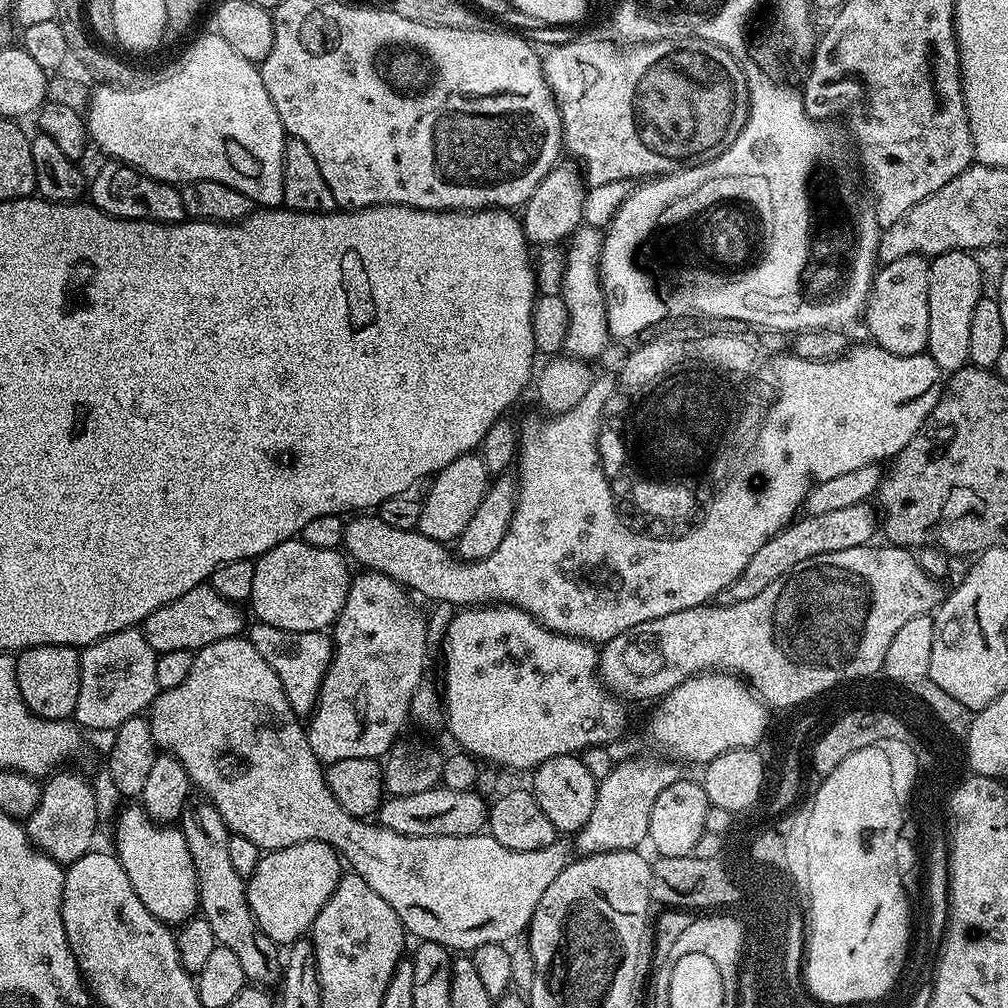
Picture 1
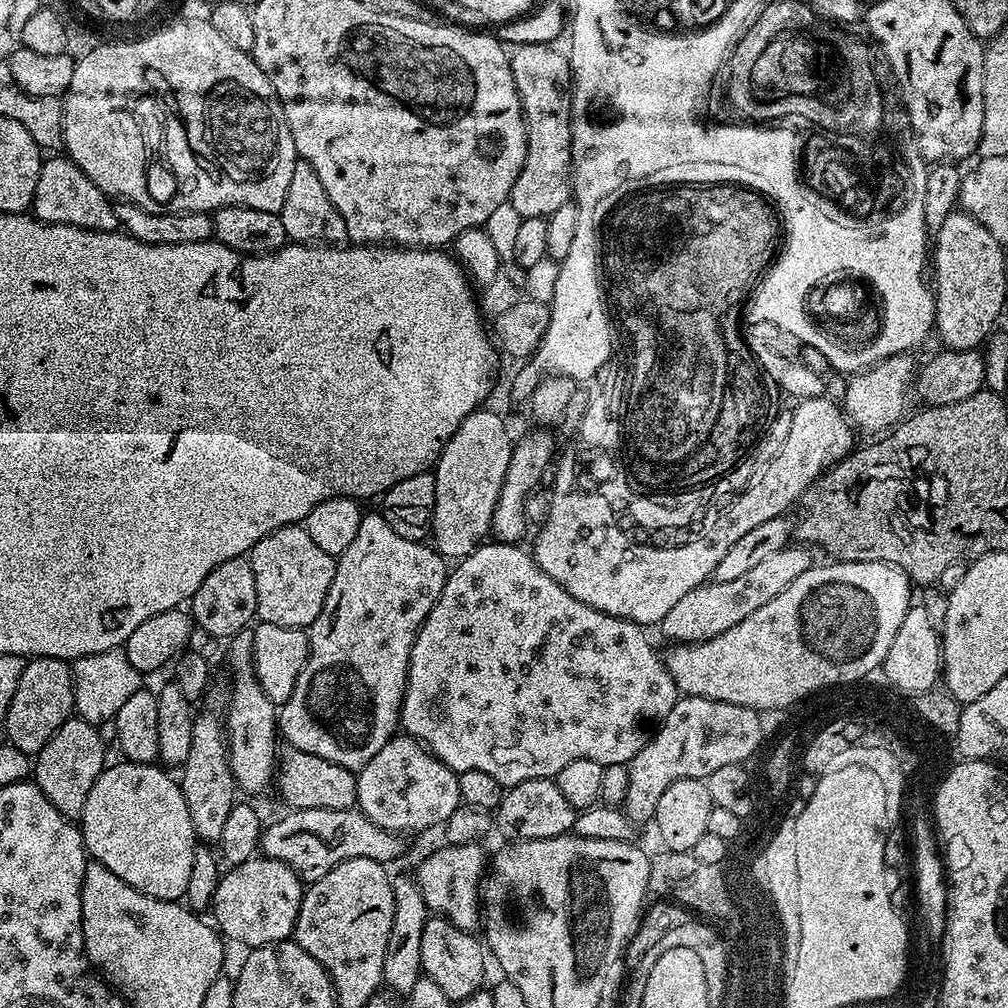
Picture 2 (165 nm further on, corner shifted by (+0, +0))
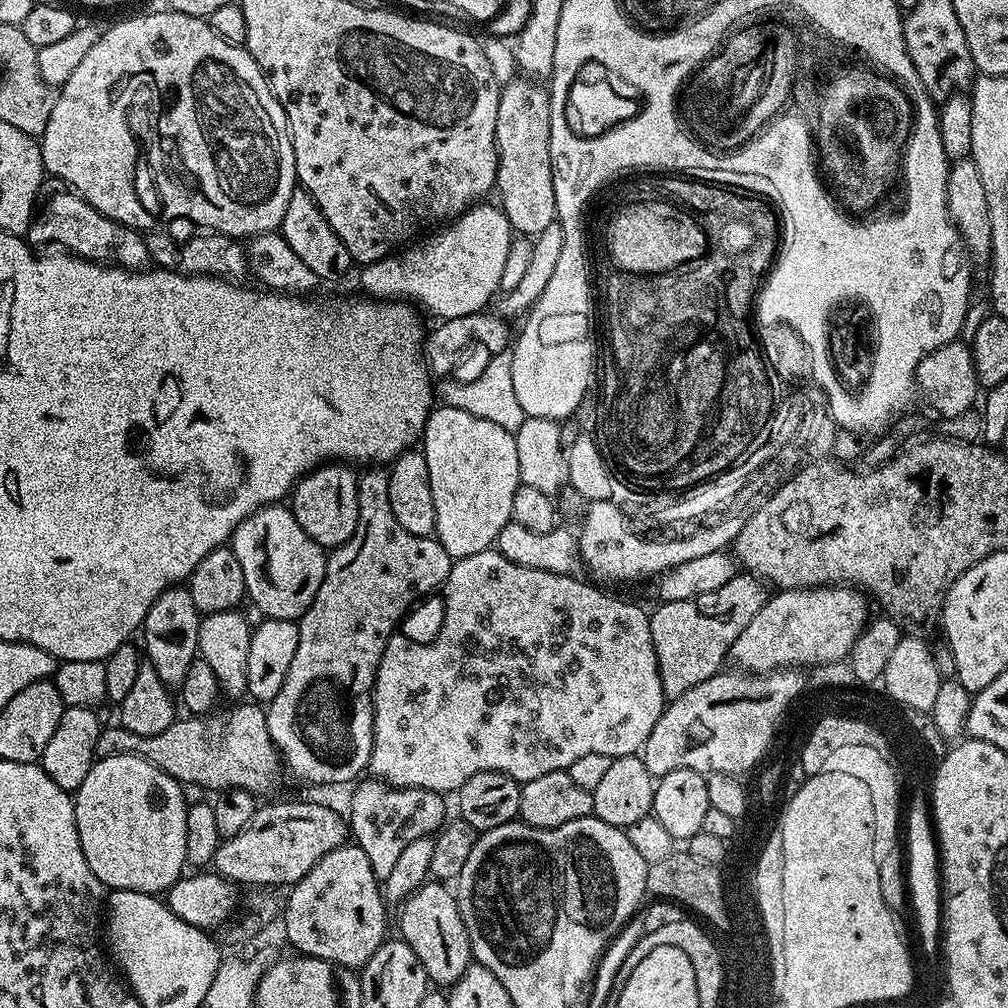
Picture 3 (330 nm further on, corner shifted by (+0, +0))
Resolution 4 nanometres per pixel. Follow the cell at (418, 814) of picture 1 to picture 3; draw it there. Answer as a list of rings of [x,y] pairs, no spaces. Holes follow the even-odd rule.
[[[280,800],[277,804],[261,803],[256,809],[254,818],[250,818],[250,824],[246,830],[238,834],[221,839],[218,850],[214,854],[211,867],[219,875],[226,877],[238,886],[244,884],[285,884],[291,886],[298,883],[319,860],[330,850],[341,848],[349,839],[350,829],[345,817],[340,816],[332,808],[324,804],[307,804],[300,800]]]

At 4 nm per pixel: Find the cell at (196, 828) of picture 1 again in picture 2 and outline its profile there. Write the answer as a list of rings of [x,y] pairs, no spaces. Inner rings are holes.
[[[216,712],[195,713],[194,739],[190,742],[190,754],[186,754],[181,772],[184,773],[178,776],[178,783],[186,798],[186,810],[190,810],[190,822],[196,831],[197,841],[219,841],[226,817],[238,800],[236,780],[232,777],[232,767],[228,761],[226,724],[221,713],[220,716]]]

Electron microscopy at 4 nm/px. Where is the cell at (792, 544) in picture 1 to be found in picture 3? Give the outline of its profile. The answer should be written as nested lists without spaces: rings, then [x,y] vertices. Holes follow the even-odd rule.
[[[738,574],[730,578],[726,586],[710,594],[702,594],[686,602],[661,603],[660,609],[656,613],[651,613],[650,634],[654,642],[654,654],[662,678],[662,690],[669,701],[677,700],[679,696],[686,694],[686,690],[698,686],[698,682],[706,682],[721,671],[723,664],[720,663],[729,659],[734,638],[738,638],[742,630],[746,630],[750,618],[754,618],[754,614],[758,614],[758,610],[762,610],[762,606],[767,602],[770,592],[763,587],[767,588],[757,577],[751,574]]]

